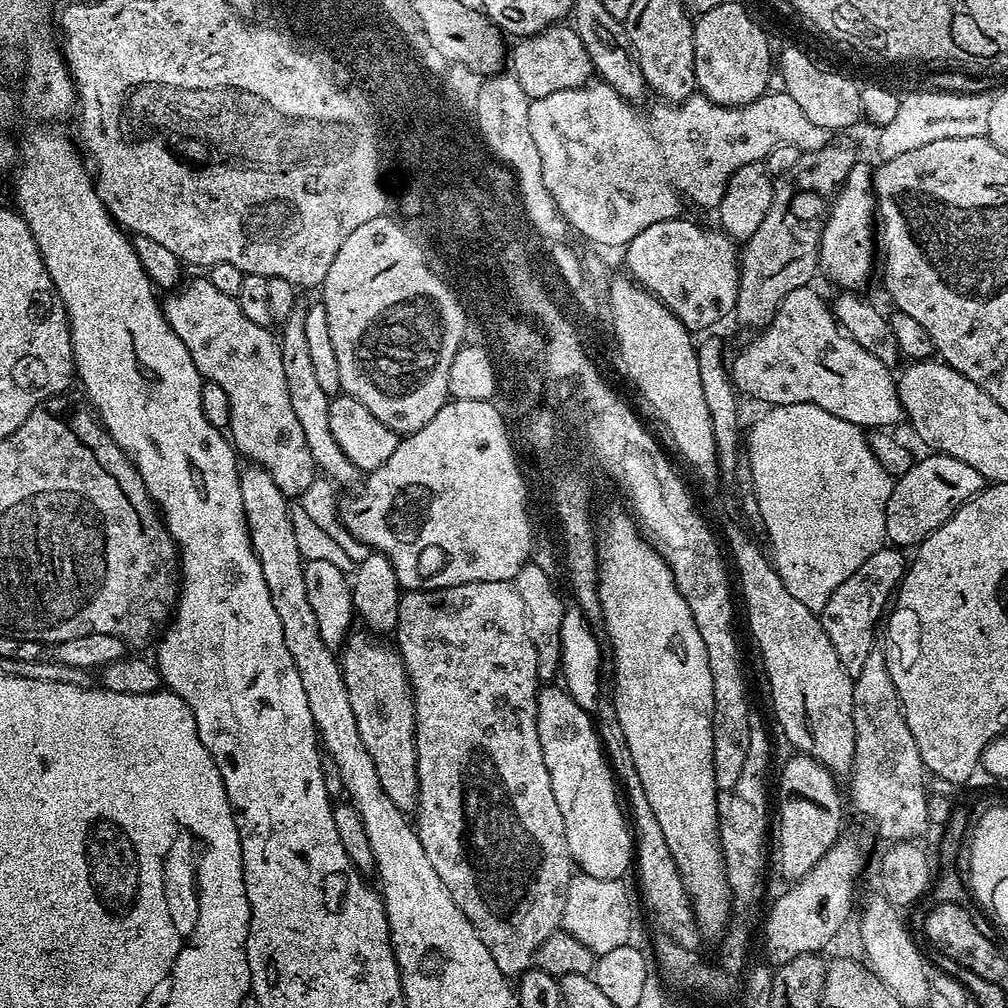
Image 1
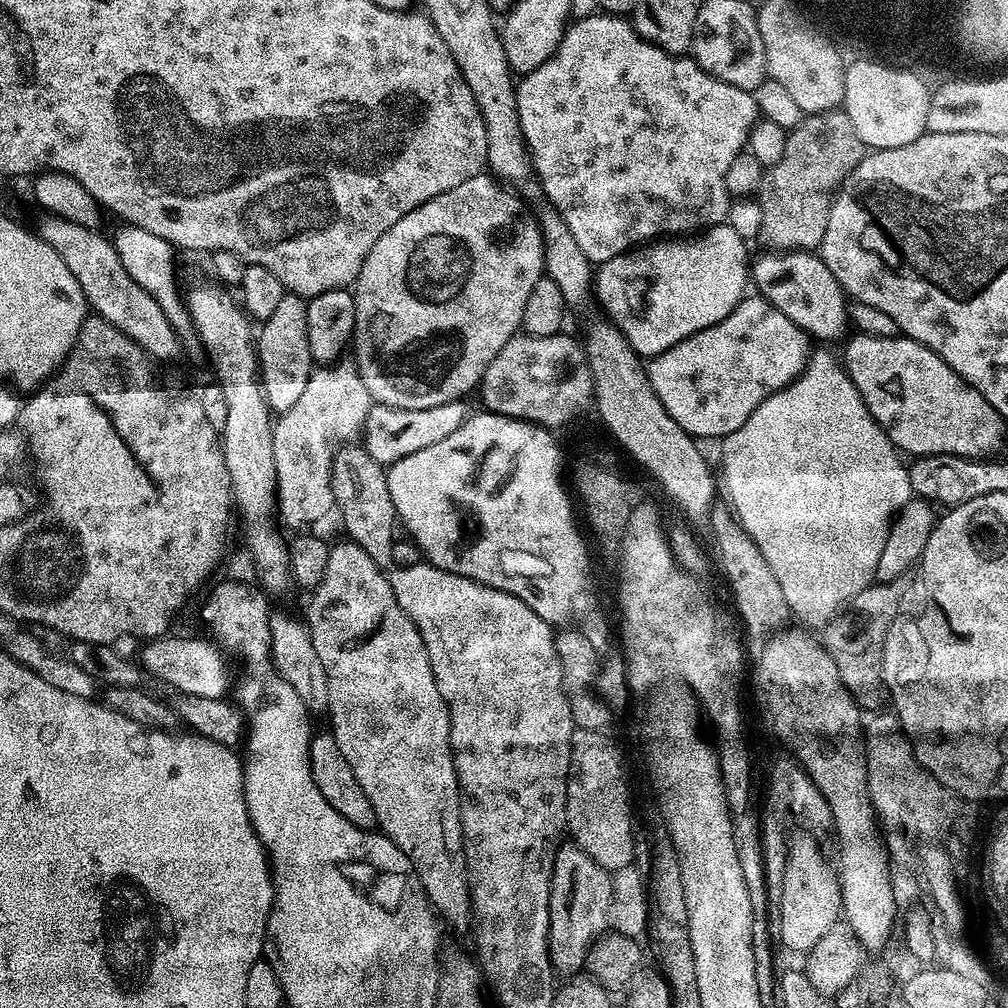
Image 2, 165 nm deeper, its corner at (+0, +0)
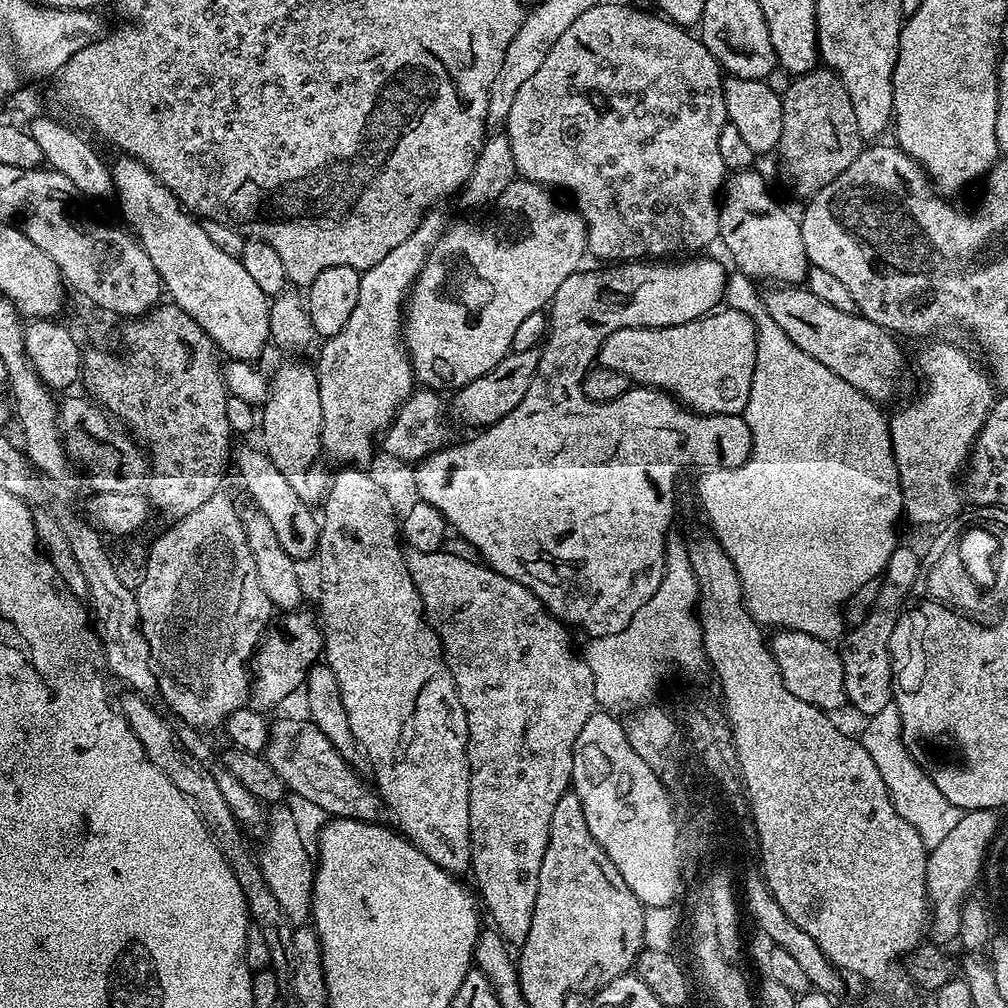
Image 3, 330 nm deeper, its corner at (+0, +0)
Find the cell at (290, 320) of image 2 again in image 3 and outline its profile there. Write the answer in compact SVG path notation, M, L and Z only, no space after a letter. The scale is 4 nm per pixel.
M284 364L276 373L271 373L268 399L262 405L258 416L258 441L259 447L278 466L278 470L290 482L294 494L309 506L316 506L323 501L330 483L329 473L324 473L316 465L316 459L321 459L322 449L320 435L322 434L322 398L318 390L318 378L311 367L302 364Z

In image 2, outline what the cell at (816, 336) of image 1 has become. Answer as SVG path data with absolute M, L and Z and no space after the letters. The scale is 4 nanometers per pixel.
M759 294L745 295L740 305L722 322L710 326L706 330L679 340L674 346L657 351L652 361L647 361L650 386L654 386L654 394L666 406L670 418L689 432L693 438L700 436L717 436L723 438L730 435L771 392L785 388L792 380L808 367L810 355L810 336L797 324L792 322L782 310L778 310Z

